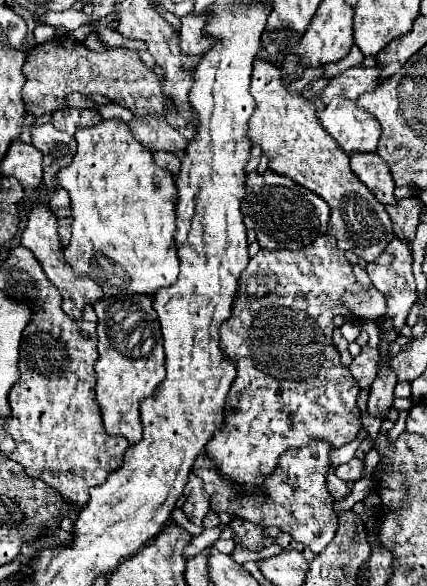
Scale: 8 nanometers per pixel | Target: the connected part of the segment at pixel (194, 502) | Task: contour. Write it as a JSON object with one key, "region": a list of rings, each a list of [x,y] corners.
{"region":[[[191,473],[189,475],[189,483],[185,485],[185,491],[183,495],[187,497],[185,505],[183,505],[183,511],[187,513],[187,517],[195,523],[195,525],[203,525],[203,519],[205,515],[209,513],[209,497],[207,493],[203,491],[203,483]]]}

